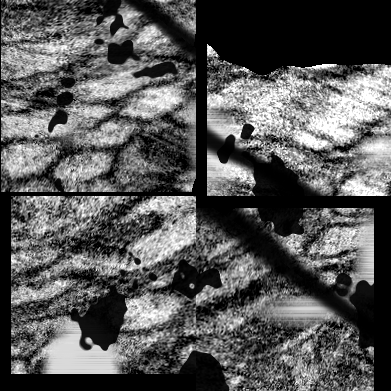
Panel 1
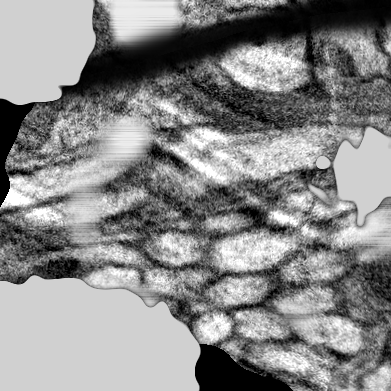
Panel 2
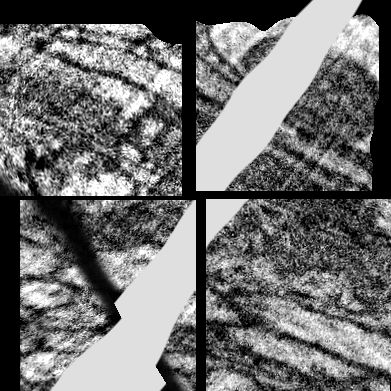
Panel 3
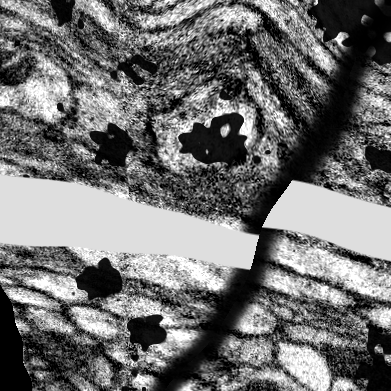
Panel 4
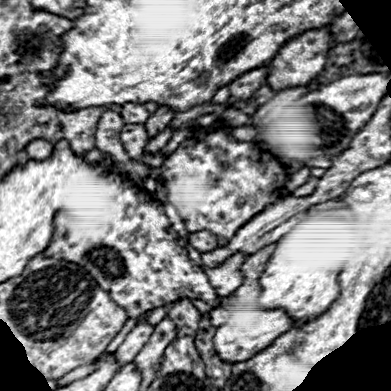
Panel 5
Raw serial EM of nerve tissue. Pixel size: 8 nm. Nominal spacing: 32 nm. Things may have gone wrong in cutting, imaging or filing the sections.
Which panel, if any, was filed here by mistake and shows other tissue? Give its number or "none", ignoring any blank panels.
5

